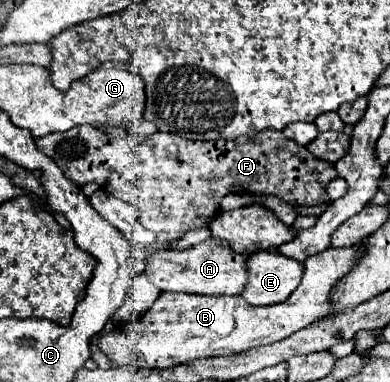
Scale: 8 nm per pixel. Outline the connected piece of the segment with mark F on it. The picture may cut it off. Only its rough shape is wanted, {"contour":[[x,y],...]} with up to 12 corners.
{"contour":[[81,125],[35,139],[159,241],[229,193],[329,201],[333,163],[283,131],[191,141]]}

